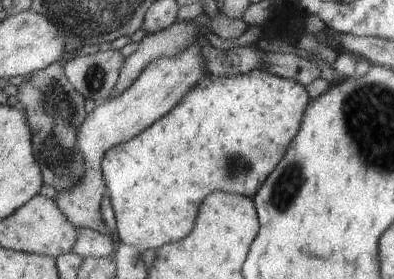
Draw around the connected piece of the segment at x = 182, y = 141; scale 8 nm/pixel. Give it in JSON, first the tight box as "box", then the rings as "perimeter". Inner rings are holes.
{"box":[103,69,310,251],"perimeter":[[[259,69],[232,76],[207,74],[204,78],[199,79],[197,85],[193,86],[169,113],[166,113],[161,119],[155,121],[153,125],[145,128],[145,131],[136,135],[135,138],[113,146],[112,149],[104,155],[103,174],[116,217],[116,231],[114,236],[117,242],[133,245],[133,247],[137,247],[139,251],[145,251],[151,248],[157,249],[165,244],[185,239],[185,236],[188,236],[190,231],[193,231],[201,202],[210,193],[214,191],[224,191],[252,198],[264,184],[265,179],[267,179],[269,174],[275,169],[277,163],[281,161],[283,155],[285,155],[289,143],[293,141],[293,137],[295,137],[301,125],[305,108],[308,106],[310,100],[310,95],[304,85]]]}

